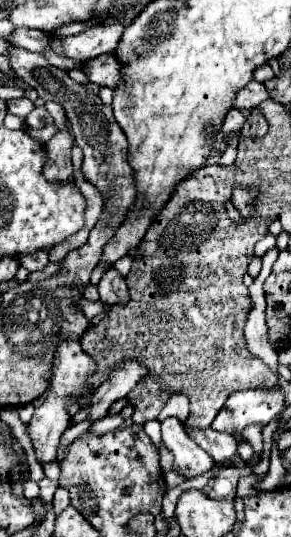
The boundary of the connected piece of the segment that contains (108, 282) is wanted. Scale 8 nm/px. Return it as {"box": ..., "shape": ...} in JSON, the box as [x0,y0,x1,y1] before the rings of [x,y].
{"box":[98,268,130,306],"shape":[[[114,268],[104,272],[104,276],[102,276],[100,284],[98,284],[98,294],[100,294],[100,302],[104,302],[108,306],[126,304],[130,300],[126,280]]]}

